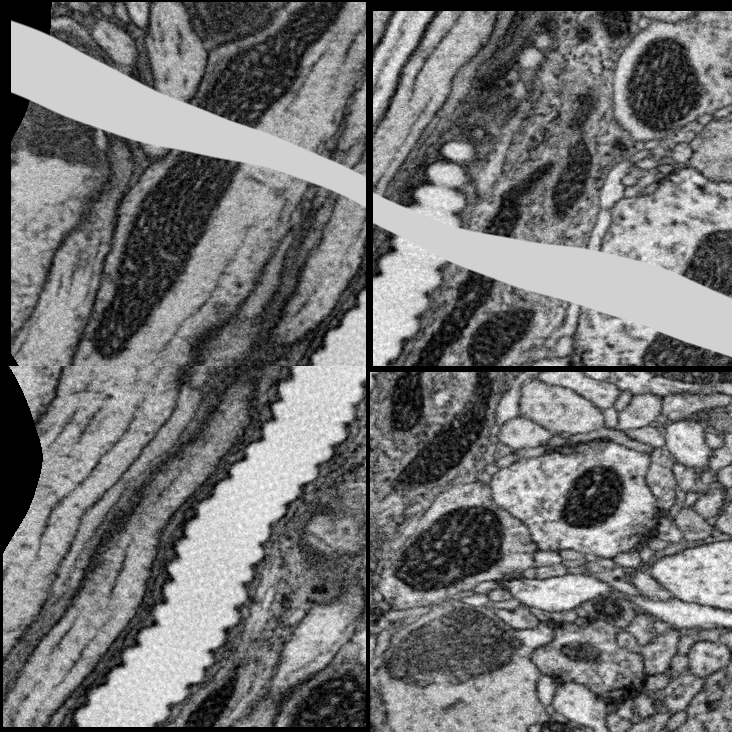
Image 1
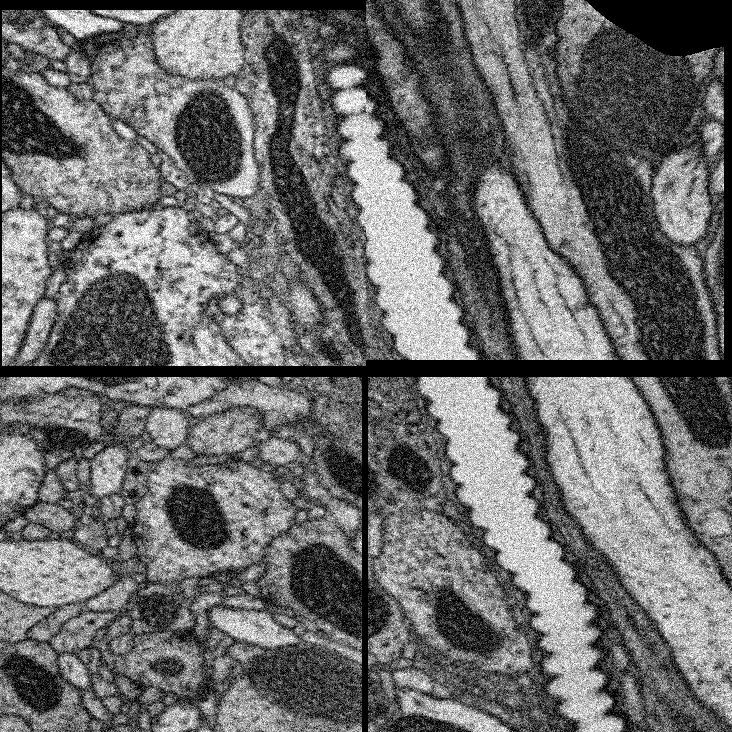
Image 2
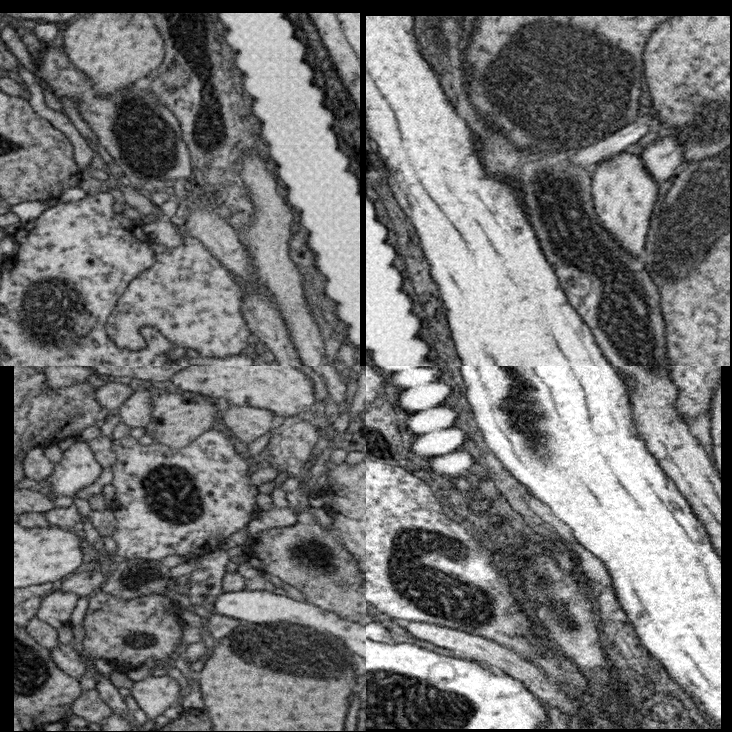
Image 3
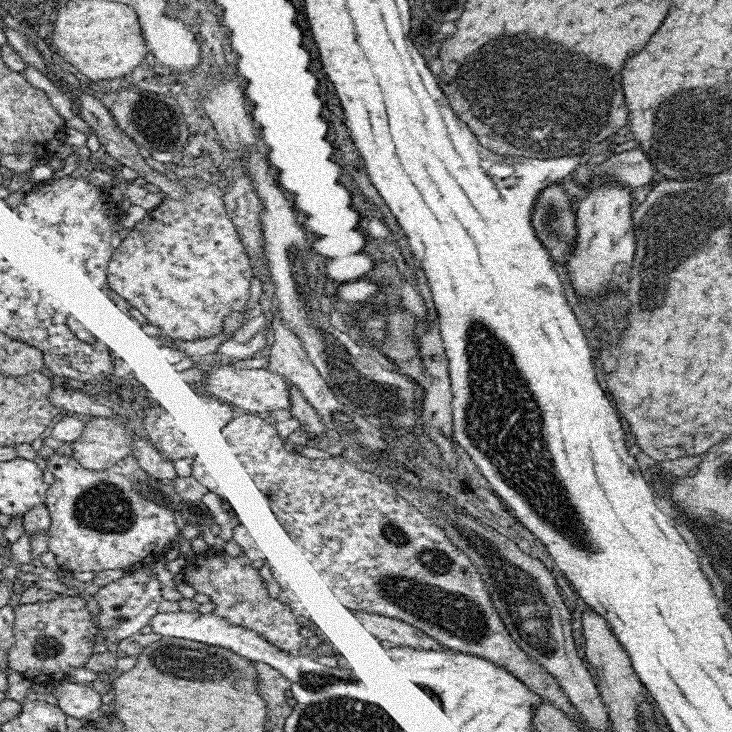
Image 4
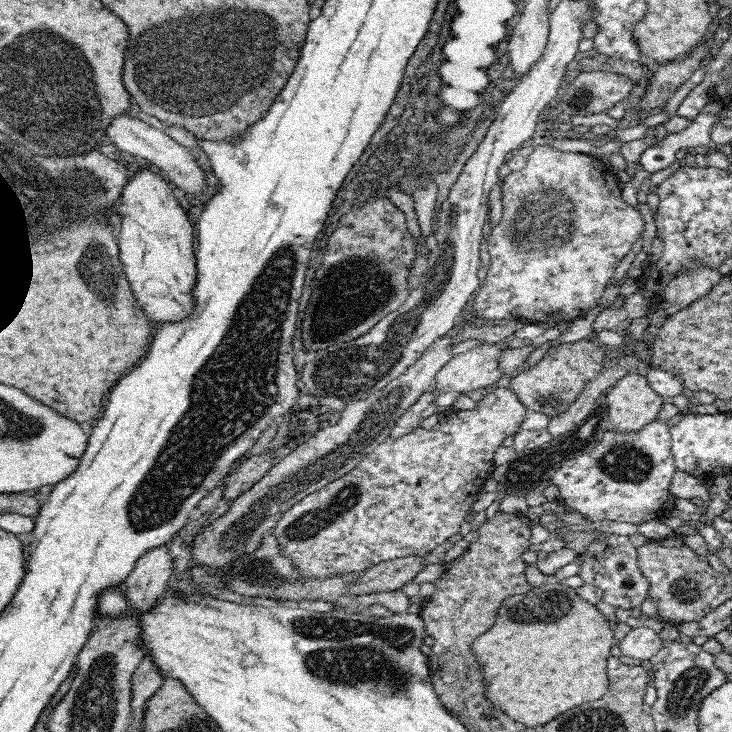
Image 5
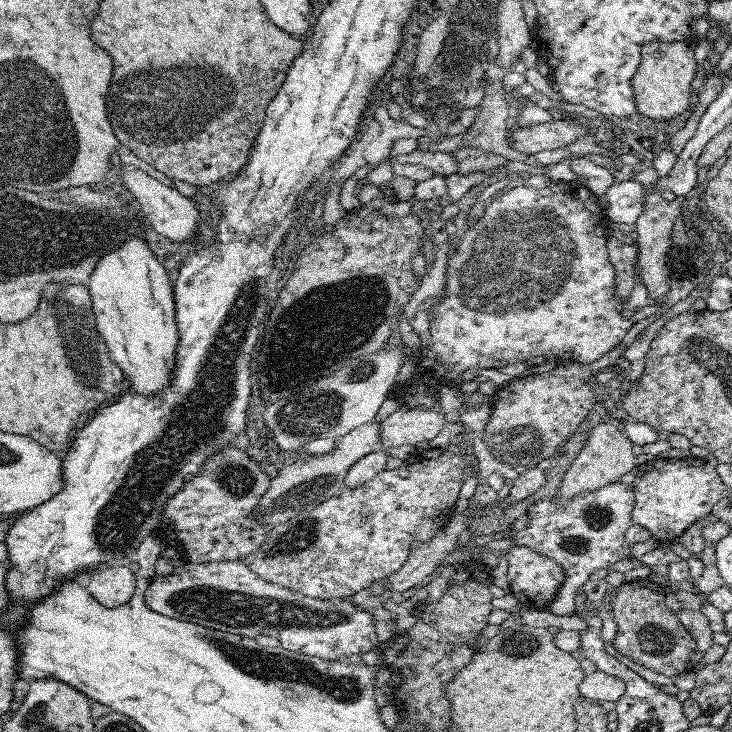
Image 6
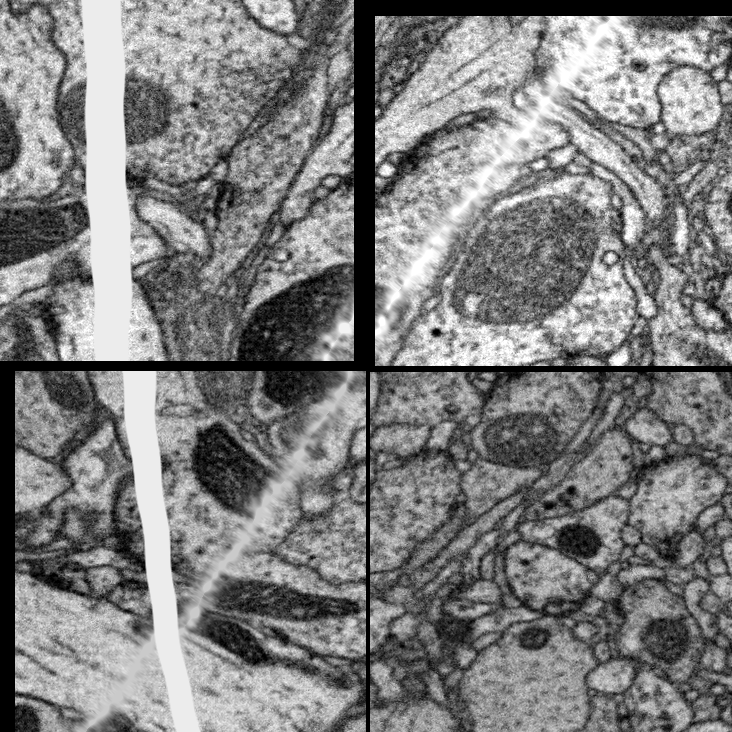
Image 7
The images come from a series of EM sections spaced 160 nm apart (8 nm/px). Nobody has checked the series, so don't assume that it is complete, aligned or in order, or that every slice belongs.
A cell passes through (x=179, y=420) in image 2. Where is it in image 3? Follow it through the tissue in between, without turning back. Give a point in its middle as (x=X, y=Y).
(x=137, y=412)

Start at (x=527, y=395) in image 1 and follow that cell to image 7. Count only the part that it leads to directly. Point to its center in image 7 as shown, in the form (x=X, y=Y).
(x=606, y=467)

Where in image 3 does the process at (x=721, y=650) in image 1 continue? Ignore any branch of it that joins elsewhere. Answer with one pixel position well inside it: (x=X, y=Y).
(x=55, y=610)

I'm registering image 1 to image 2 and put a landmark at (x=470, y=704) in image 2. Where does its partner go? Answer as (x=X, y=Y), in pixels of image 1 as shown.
(x=305, y=646)

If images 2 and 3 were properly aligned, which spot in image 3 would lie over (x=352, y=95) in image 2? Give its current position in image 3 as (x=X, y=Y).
(x=280, y=73)

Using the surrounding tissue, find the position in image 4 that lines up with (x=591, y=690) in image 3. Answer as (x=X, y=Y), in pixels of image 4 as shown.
(x=567, y=701)

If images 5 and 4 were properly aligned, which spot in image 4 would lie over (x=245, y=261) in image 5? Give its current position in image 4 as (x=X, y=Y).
(x=503, y=295)

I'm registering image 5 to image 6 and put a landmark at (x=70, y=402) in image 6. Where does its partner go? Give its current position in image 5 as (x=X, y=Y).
(x=106, y=375)

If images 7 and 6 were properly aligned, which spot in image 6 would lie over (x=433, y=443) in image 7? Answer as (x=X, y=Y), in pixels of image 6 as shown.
(x=434, y=450)

